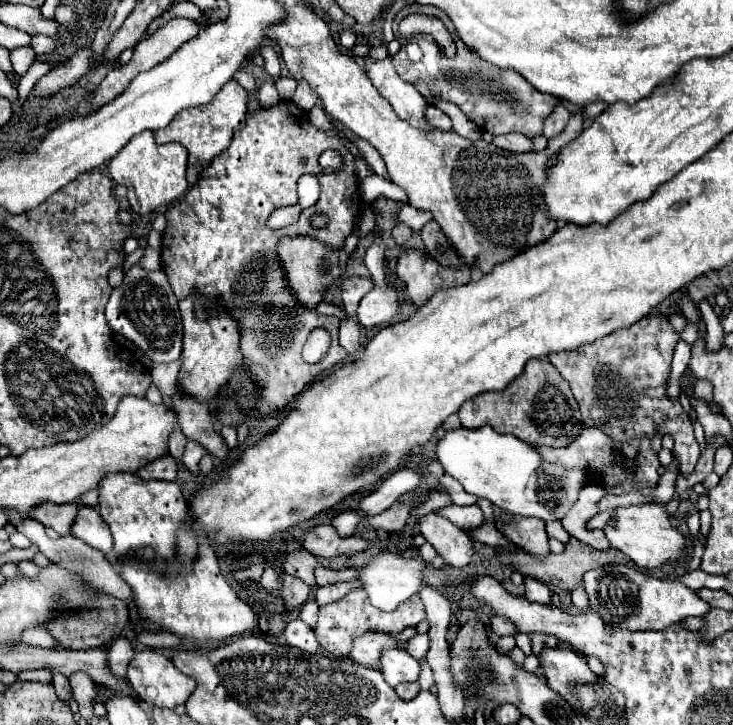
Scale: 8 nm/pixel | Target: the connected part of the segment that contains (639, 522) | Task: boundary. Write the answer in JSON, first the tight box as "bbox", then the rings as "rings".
{"bbox":[603,503,685,567],"rings":[[[645,503],[645,505],[629,505],[629,507],[617,507],[611,513],[611,519],[603,527],[603,533],[611,547],[619,549],[625,553],[629,559],[633,559],[639,567],[661,567],[667,561],[679,559],[685,549],[685,539],[683,535],[671,525],[667,513],[663,507],[655,503]]]}

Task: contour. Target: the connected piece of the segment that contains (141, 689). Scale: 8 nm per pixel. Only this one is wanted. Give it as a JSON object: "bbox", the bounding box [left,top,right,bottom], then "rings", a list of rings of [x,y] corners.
{"bbox":[127,649,195,709],"rings":[[[155,649],[135,651],[135,657],[129,663],[127,681],[141,701],[145,701],[149,705],[157,705],[157,707],[167,707],[167,709],[173,709],[175,705],[185,703],[187,697],[191,695],[191,691],[195,689],[195,681],[191,677],[183,675],[165,653],[155,651]]]}

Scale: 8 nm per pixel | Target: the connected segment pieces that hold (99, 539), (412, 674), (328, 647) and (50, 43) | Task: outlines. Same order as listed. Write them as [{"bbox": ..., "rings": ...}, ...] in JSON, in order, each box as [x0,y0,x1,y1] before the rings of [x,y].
[{"bbox":[71,503,113,555],"rings":[[[79,503],[77,517],[71,525],[71,535],[83,539],[87,545],[103,551],[105,555],[111,553],[113,549],[113,539],[107,523],[103,523],[99,511],[95,507],[87,507]]]},{"bbox":[379,647,419,687],"rings":[[[395,647],[381,651],[379,669],[391,687],[395,687],[403,681],[419,679],[419,661],[413,659],[409,653],[395,649]]]},{"bbox":[315,589,425,657],"rings":[[[355,589],[355,591],[349,591],[341,601],[319,607],[319,621],[315,627],[315,637],[325,651],[329,651],[335,657],[345,657],[351,649],[351,641],[367,631],[389,631],[389,633],[403,631],[407,627],[415,627],[423,619],[425,619],[425,609],[423,609],[423,603],[417,595],[409,597],[397,609],[387,613],[387,611],[373,607],[369,603],[367,595],[363,595],[363,591],[359,591],[359,589]]]},{"bbox":[31,35,61,53],"rings":[[[37,35],[31,39],[31,47],[35,49],[35,53],[49,53],[55,51],[59,47],[59,39],[61,35]]]}]

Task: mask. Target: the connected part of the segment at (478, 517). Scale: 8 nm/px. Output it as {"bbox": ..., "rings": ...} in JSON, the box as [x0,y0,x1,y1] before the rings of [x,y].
{"bbox":[439,505,483,529],"rings":[[[449,505],[449,507],[443,507],[439,513],[443,513],[457,527],[473,529],[473,527],[479,527],[479,523],[483,523],[483,513],[479,511],[477,505],[469,505],[469,507]]]}

